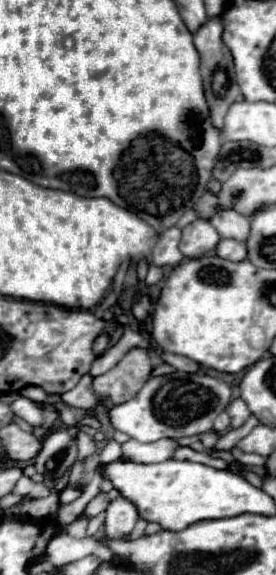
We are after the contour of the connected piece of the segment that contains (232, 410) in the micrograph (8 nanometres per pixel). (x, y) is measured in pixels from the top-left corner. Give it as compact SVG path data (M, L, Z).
M234 399L230 405L228 405L228 415L232 419L230 427L232 429L238 429L240 425L246 423L246 419L250 417L250 409L246 407L246 403L242 399Z

